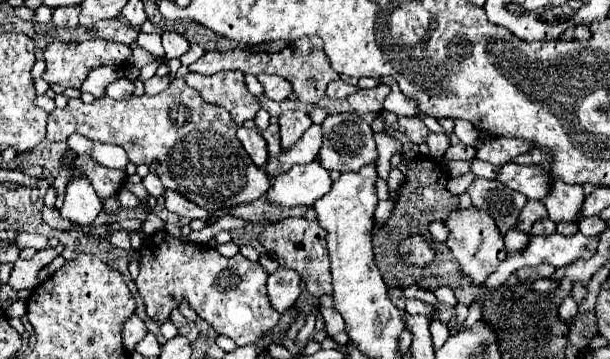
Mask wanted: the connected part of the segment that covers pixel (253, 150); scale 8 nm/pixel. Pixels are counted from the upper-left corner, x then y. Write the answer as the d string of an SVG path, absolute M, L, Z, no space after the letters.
M240 127L238 133L236 133L238 141L242 143L242 147L246 149L246 153L250 155L250 159L254 161L254 165L262 167L268 159L268 151L266 151L266 143L264 143L264 137L256 131L250 131L246 127Z

